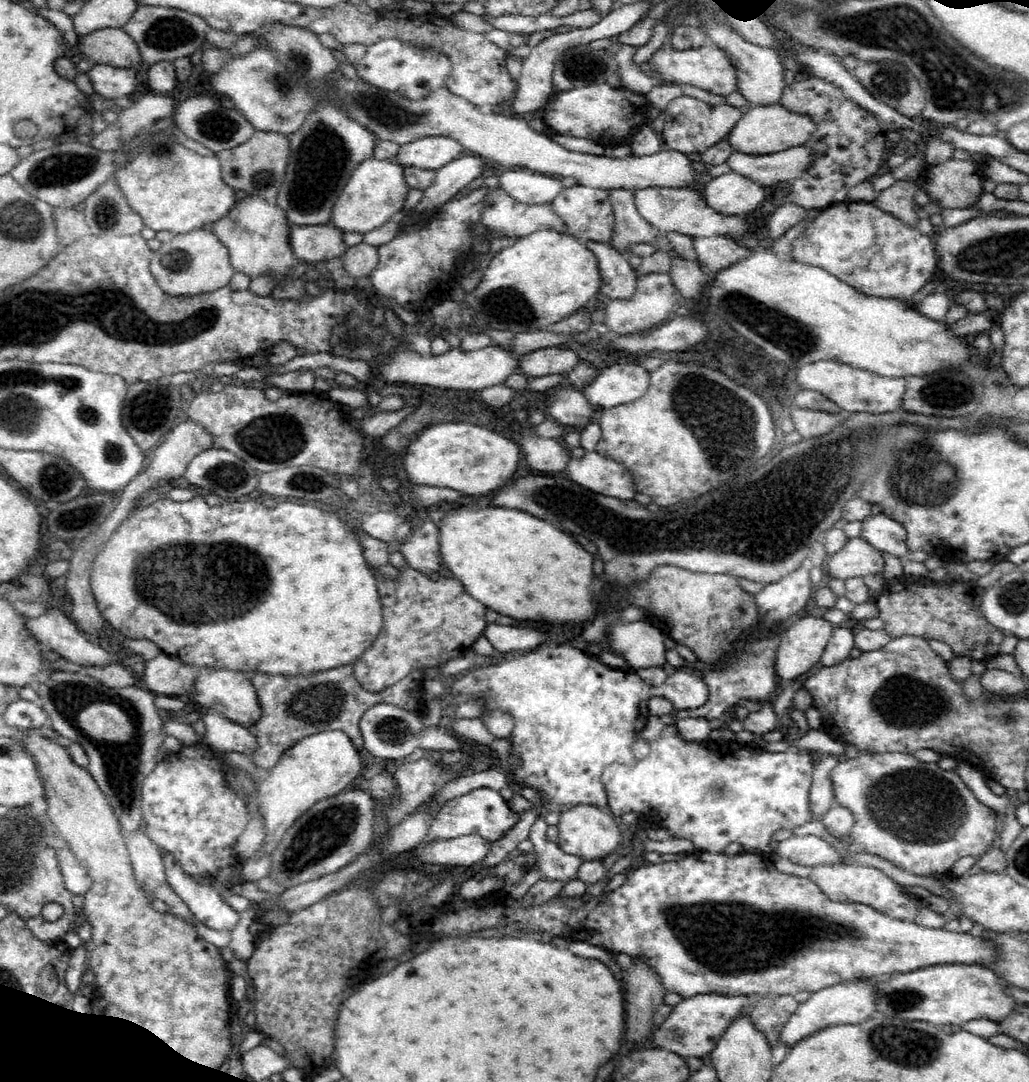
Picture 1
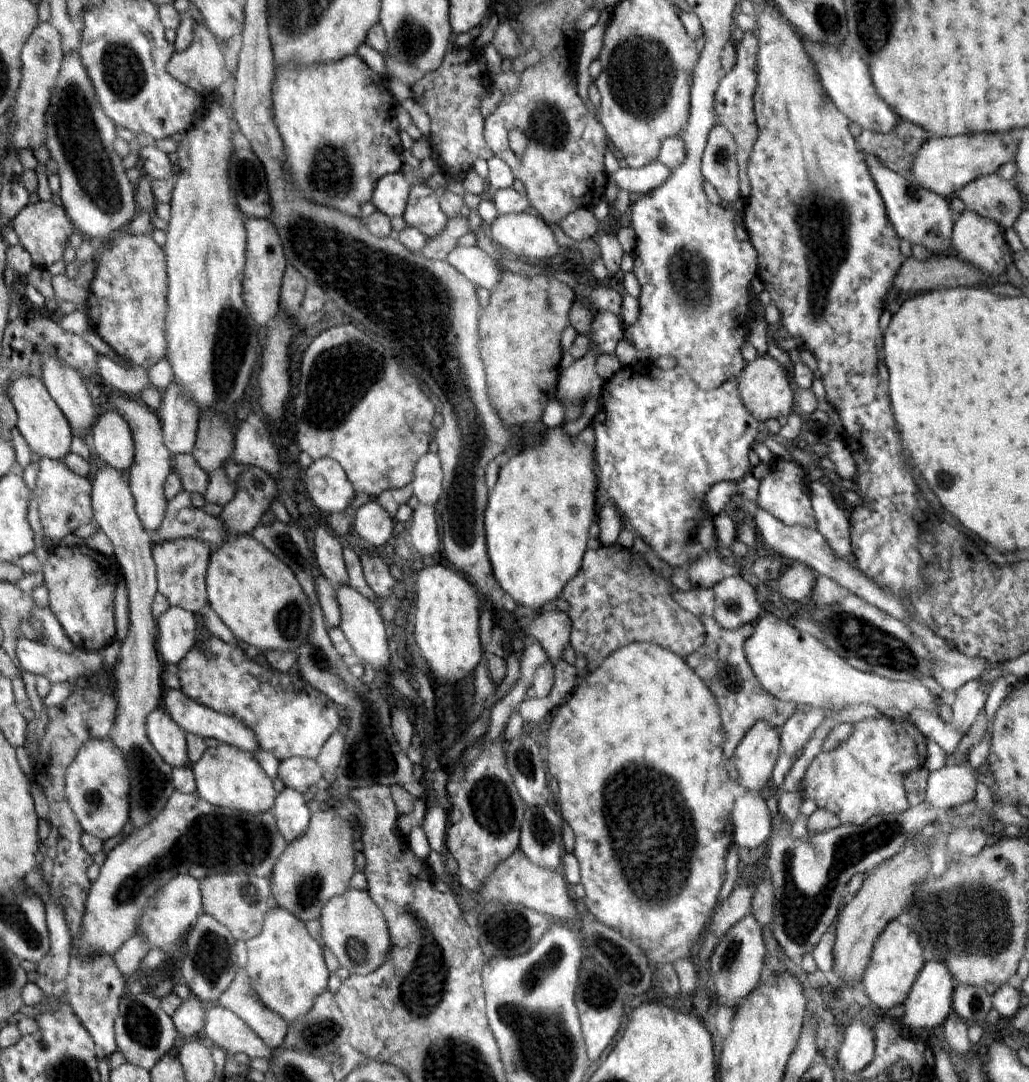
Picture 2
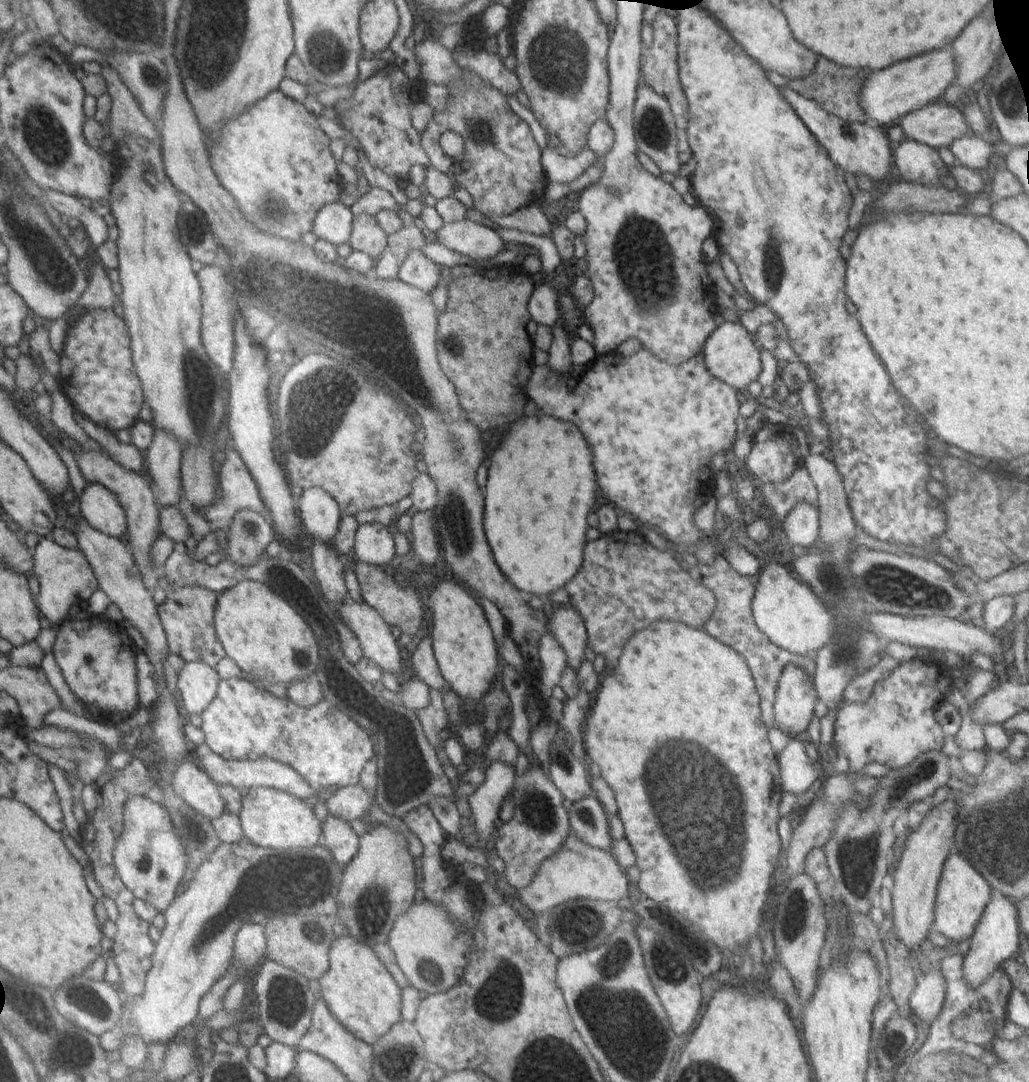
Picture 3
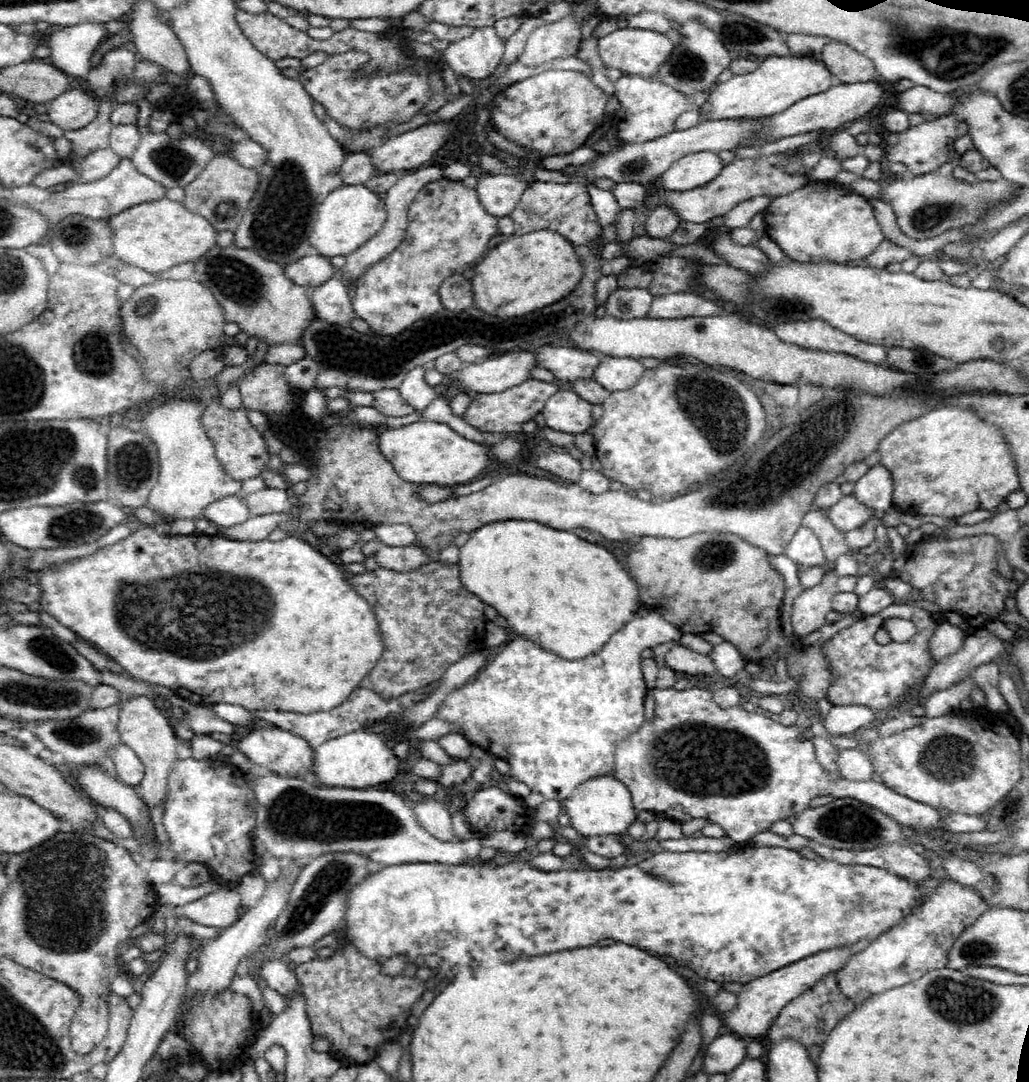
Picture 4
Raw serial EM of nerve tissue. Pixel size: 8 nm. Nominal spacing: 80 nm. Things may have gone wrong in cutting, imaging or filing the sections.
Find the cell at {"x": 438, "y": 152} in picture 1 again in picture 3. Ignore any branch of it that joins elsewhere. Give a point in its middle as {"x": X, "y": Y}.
{"x": 196, "y": 788}

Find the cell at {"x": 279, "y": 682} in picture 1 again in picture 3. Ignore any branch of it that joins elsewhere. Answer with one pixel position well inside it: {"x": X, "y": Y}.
{"x": 733, "y": 623}

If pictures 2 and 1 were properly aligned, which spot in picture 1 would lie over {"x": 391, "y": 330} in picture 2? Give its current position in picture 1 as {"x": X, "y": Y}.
{"x": 753, "y": 488}

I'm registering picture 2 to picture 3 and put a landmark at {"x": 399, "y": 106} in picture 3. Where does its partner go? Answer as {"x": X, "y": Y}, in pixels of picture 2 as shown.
{"x": 473, "y": 93}

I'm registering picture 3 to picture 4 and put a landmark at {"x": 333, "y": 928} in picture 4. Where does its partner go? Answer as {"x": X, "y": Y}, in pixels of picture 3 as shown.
{"x": 941, "y": 566}

